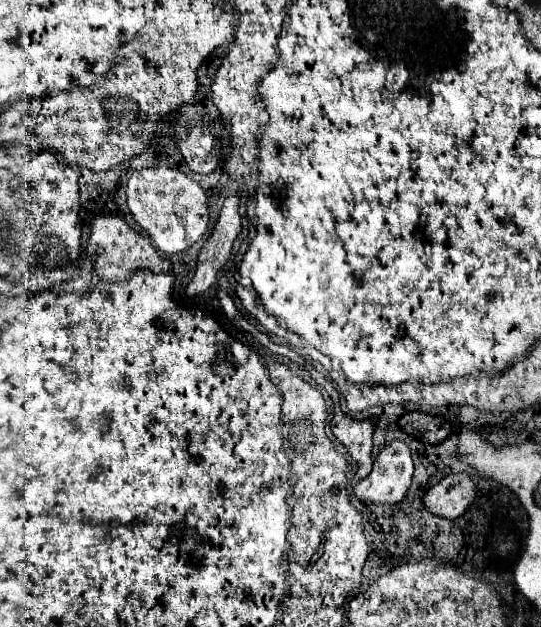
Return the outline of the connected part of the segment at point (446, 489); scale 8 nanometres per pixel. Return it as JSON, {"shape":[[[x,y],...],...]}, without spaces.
{"shape":[[[453,473],[425,493],[423,507],[433,515],[457,519],[459,515],[465,513],[473,497],[475,497],[475,483],[471,481],[471,477],[465,473]]]}

